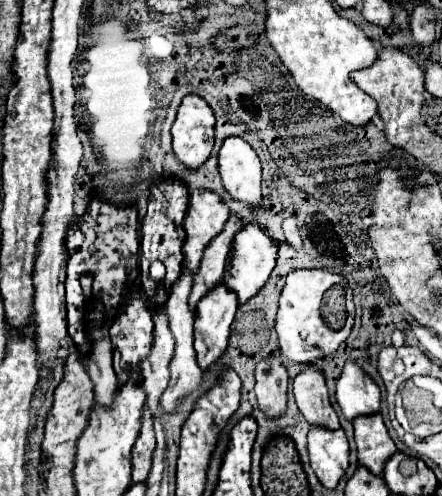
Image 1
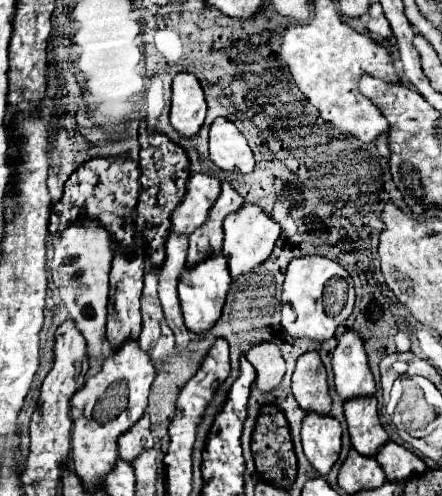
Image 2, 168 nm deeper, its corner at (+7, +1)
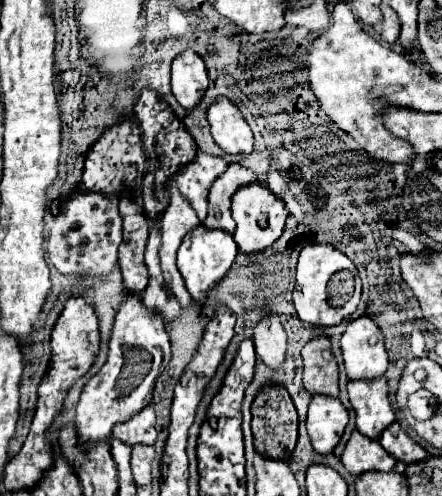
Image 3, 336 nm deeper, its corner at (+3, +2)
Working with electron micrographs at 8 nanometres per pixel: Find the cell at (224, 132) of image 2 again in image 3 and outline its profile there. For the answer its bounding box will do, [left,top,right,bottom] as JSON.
[207,100,253,156]

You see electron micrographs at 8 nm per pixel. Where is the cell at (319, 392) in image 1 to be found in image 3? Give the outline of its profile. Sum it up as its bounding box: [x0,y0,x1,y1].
[303,336,339,398]

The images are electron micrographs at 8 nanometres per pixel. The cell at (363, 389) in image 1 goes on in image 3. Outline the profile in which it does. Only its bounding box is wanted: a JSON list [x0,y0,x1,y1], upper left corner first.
[341,316,387,380]

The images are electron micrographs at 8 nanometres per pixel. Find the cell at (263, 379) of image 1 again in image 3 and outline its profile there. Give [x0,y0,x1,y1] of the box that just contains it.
[253,314,287,370]

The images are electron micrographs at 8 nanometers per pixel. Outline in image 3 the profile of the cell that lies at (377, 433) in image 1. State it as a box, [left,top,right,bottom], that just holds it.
[347,376,395,440]

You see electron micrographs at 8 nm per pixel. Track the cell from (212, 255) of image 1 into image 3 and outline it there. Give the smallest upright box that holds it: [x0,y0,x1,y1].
[203,164,257,234]

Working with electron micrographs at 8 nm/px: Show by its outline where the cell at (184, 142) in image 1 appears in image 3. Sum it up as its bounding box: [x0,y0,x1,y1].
[171,52,207,110]

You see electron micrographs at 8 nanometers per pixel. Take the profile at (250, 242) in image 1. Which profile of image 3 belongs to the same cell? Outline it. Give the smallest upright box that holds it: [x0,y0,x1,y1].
[231,182,287,254]

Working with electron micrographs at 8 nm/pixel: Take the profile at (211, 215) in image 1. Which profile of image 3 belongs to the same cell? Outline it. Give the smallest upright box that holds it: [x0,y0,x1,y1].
[175,154,227,222]

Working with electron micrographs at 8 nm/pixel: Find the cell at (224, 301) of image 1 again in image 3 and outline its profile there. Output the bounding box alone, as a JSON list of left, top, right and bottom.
[177,226,237,306]

